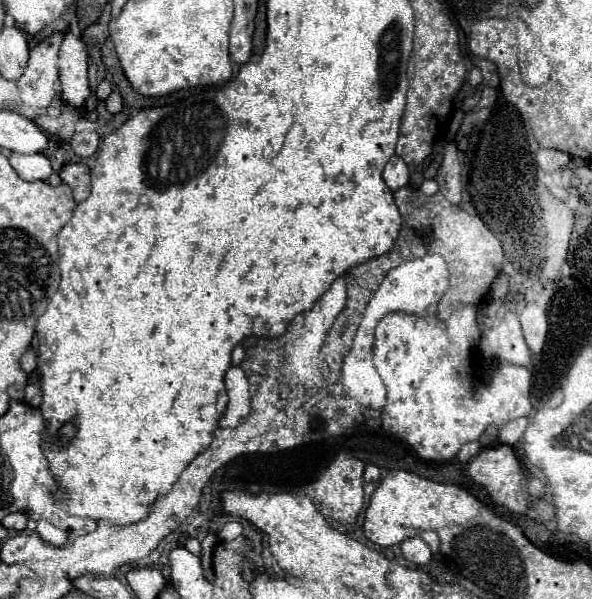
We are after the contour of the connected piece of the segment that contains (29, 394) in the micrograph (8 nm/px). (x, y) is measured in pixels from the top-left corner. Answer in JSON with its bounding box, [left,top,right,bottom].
[25,384,43,408]

